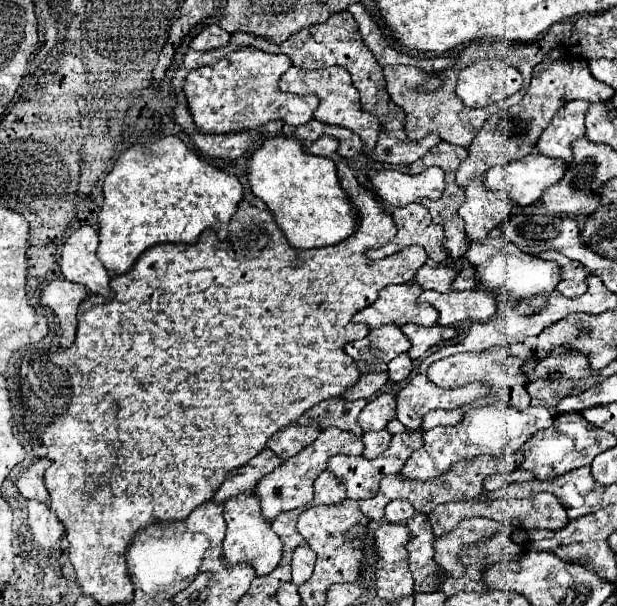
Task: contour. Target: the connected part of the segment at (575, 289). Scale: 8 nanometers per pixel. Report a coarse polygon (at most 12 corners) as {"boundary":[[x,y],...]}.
{"boundary":[[555,251],[537,257],[555,261],[561,279],[555,289],[569,299],[583,293],[585,273],[579,261]]}

